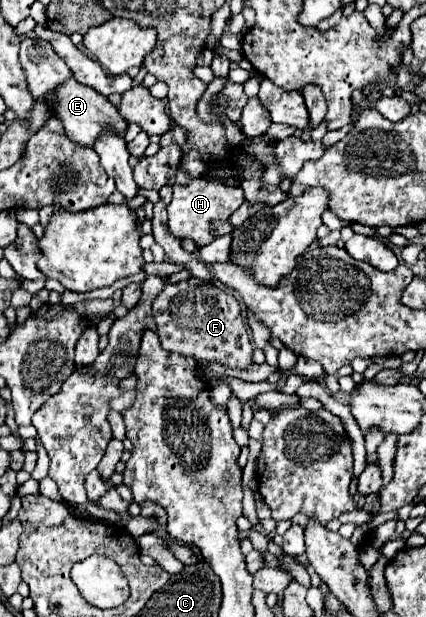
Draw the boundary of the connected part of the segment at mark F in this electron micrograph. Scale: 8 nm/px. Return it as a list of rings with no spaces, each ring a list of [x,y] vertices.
[[[189,278],[167,284],[155,298],[155,322],[163,350],[235,370],[247,370],[253,364],[253,344],[241,316],[239,300],[213,282]]]

